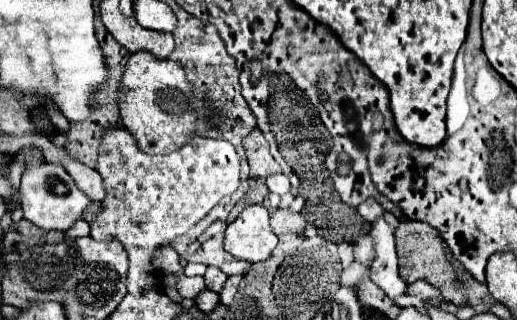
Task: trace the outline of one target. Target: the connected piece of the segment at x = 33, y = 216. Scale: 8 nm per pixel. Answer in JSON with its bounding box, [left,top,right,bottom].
[19,163,91,231]

